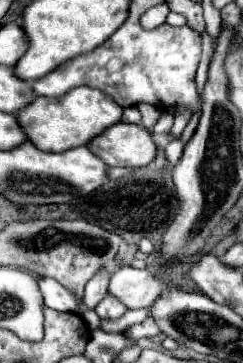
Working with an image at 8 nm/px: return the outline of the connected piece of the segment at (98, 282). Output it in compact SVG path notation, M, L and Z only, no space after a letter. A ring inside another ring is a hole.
M104 268L86 284L84 288L84 304L88 306L88 310L94 310L96 304L106 296L106 288L108 288L108 280L110 280L110 274L104 272Z

